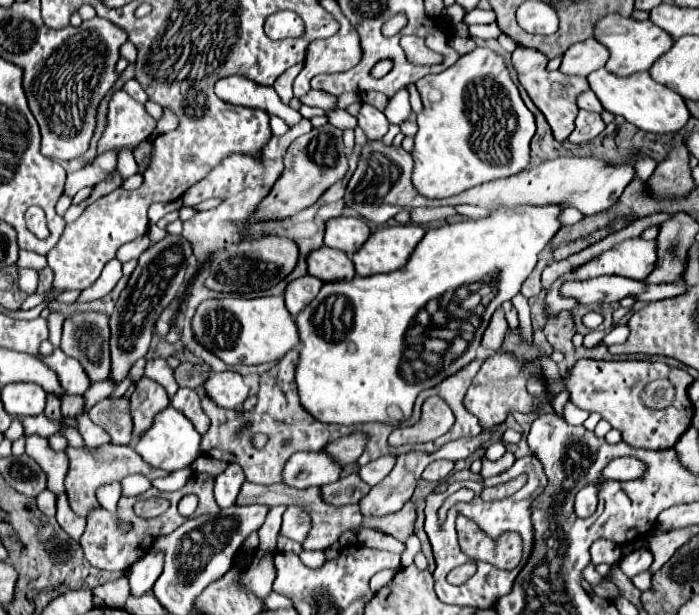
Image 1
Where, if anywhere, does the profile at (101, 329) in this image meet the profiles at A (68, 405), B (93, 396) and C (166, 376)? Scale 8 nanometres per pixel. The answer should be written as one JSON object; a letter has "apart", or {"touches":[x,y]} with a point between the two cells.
{"A":"apart","B":{"touches":[100,381]},"C":"apart"}

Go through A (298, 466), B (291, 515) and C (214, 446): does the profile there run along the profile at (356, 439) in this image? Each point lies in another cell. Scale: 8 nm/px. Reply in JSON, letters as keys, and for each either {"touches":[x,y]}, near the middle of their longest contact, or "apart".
{"A":{"touches":[333,457]},"B":"apart","C":{"touches":[349,434]}}

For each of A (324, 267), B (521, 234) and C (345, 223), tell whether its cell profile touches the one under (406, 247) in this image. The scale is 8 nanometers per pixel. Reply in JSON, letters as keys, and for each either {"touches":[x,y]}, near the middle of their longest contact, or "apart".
{"A":{"touches":[353,264]},"B":{"touches":[400,267]},"C":{"touches":[361,246]}}

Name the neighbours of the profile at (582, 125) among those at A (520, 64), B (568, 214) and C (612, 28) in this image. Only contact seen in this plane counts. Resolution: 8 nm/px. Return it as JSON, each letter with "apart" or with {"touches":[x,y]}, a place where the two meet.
{"A":{"touches":[574,125]},"B":"apart","C":"apart"}

